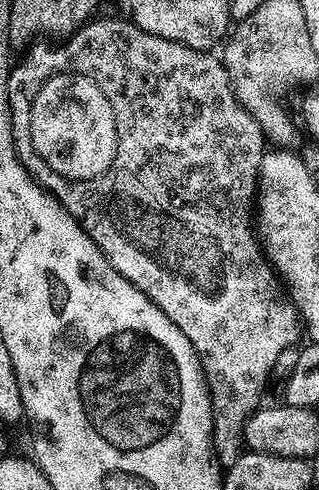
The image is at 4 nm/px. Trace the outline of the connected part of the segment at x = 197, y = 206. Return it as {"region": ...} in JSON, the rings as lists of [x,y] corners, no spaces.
{"region":[[[96,19],[88,20],[87,24],[82,25],[82,27],[71,34],[70,37],[66,38],[62,43],[55,45],[59,50],[59,57],[55,57],[55,50],[51,53],[51,69],[55,69],[55,65],[59,65],[59,69],[63,69],[63,65],[67,65],[68,73],[80,73],[82,76],[87,76],[104,92],[105,99],[109,101],[109,107],[111,108],[113,115],[119,113],[119,127],[116,129],[116,151],[119,153],[119,169],[115,169],[115,173],[119,173],[119,177],[115,177],[115,185],[119,185],[119,189],[123,189],[123,185],[131,185],[131,181],[147,181],[147,189],[155,189],[155,225],[123,225],[123,229],[99,229],[99,235],[97,235],[95,242],[97,243],[97,247],[109,259],[111,266],[115,268],[126,281],[133,283],[133,287],[140,289],[141,292],[143,292],[143,294],[145,294],[181,332],[183,332],[185,339],[189,339],[189,343],[194,347],[196,353],[199,354],[199,366],[202,367],[203,378],[207,381],[207,392],[211,394],[211,410],[213,411],[213,431],[211,432],[211,438],[213,439],[213,447],[215,448],[215,460],[219,462],[220,466],[226,467],[233,463],[237,463],[239,456],[245,452],[243,443],[245,423],[253,414],[255,414],[255,410],[260,408],[262,401],[259,400],[263,397],[263,388],[267,385],[267,376],[269,378],[272,376],[277,359],[281,355],[281,351],[292,348],[292,346],[296,344],[295,340],[298,339],[299,333],[301,337],[301,318],[295,308],[295,304],[291,302],[290,297],[287,295],[286,288],[281,284],[279,274],[276,273],[271,262],[267,260],[261,248],[261,242],[257,236],[256,230],[253,228],[253,206],[257,201],[259,168],[263,162],[263,155],[265,152],[265,146],[263,146],[265,134],[263,129],[259,126],[258,121],[255,120],[255,116],[247,109],[244,109],[242,103],[235,97],[235,93],[231,89],[231,80],[227,74],[227,68],[223,66],[222,60],[220,60],[214,52],[208,50],[195,50],[193,47],[182,45],[180,42],[170,41],[169,39],[160,37],[160,35],[150,34],[149,31],[142,30],[141,27],[135,25],[131,19],[125,19],[125,21],[95,20]]]}

